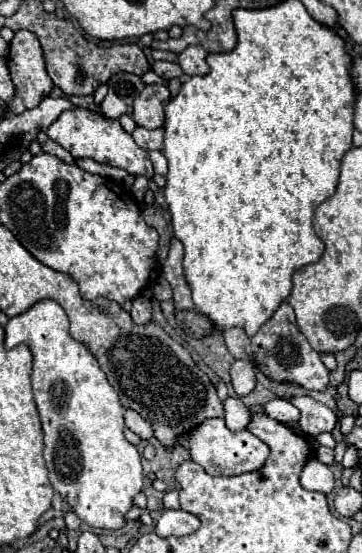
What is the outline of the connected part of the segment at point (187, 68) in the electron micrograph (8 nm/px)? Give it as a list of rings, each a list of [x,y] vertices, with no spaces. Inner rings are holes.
[[[189,45],[183,53],[179,53],[179,65],[185,75],[207,75],[209,65],[205,61],[207,51],[201,45]]]

